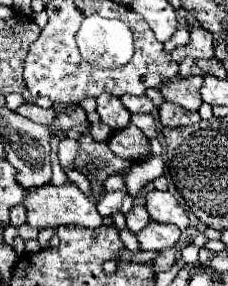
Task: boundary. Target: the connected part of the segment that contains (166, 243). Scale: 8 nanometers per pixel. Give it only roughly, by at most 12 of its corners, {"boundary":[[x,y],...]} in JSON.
{"boundary":[[150,221],[138,235],[144,251],[164,251],[178,243],[176,225]]}

